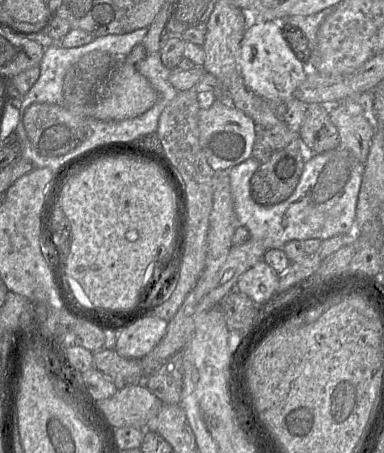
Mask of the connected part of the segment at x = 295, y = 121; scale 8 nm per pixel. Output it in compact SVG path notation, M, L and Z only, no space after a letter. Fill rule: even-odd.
M248 20L248 26L241 41L238 71L244 83L258 96L268 102L282 102L287 105L283 119L292 131L298 131L305 116L308 103L293 97L293 92L303 83L309 73L307 64L302 64L283 36L280 21Z

